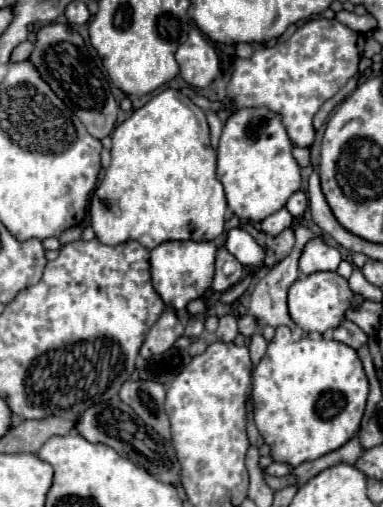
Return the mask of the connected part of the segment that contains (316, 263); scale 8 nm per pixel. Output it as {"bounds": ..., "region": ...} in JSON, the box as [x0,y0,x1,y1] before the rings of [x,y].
{"bounds":[299,238,343,274],"region":[[[315,238],[305,246],[305,250],[299,258],[299,268],[303,274],[313,274],[313,272],[321,272],[321,270],[337,270],[341,260],[343,258],[337,248]]]}

